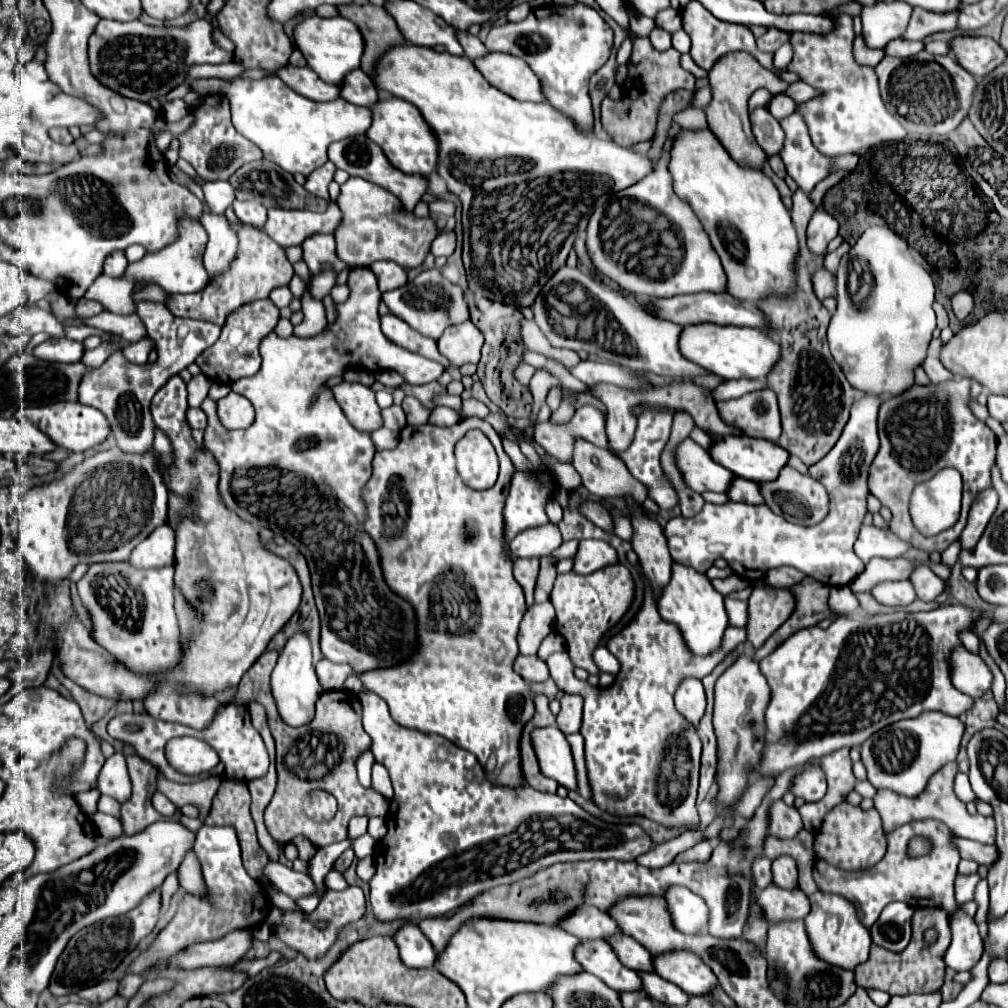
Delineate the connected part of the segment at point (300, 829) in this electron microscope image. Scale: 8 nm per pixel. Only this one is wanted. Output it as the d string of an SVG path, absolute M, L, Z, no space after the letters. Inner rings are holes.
M264 652L254 666L242 676L240 688L236 694L238 704L248 704L258 700L264 704L270 730L276 740L276 770L278 770L278 788L274 792L272 802L264 812L266 828L276 840L292 840L296 836L306 836L312 844L332 844L340 842L348 835L348 825L352 816L384 816L388 812L388 804L384 798L360 786L356 776L356 760L362 752L370 750L370 736L362 728L362 706L356 694L346 690L322 692L316 702L316 716L310 724L302 728L290 728L280 720L278 708L274 704L274 696L270 692L270 672L274 670L274 662L278 660L278 652ZM332 758L332 766L330 766ZM324 772L324 774L322 774ZM320 776L320 778L306 778ZM312 790L326 790L338 800L338 812L328 822L316 822L306 816L302 802Z

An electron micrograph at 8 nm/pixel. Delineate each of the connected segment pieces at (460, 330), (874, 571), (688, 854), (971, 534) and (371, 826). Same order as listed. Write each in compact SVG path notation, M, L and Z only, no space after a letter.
M466 320L462 324L452 324L450 328L446 328L446 332L442 332L442 336L438 338L438 350L454 366L462 366L466 362L478 364L482 342L482 332L470 320Z
M874 558L866 564L866 570L850 584L852 592L870 592L876 584L890 582L890 580L908 580L910 572L914 570L916 564L908 558Z
M696 844L696 850L682 852L682 856L678 856L676 862L692 862L692 860L704 862L704 860L708 860L710 854L712 854L712 846L710 844Z
M986 488L982 490L972 508L970 508L970 516L968 516L968 524L960 536L960 542L962 542L962 548L974 548L974 544L978 542L978 538L982 536L986 524L990 522L994 510L998 506L998 494L994 488Z
M370 818L368 822L368 834L376 840L380 840L384 834L386 834L386 824L384 824L384 818Z

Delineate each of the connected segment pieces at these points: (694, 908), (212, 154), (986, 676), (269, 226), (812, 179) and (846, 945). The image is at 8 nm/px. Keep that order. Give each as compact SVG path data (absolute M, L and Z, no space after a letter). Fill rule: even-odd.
M674 886L666 892L668 912L672 914L674 926L684 934L702 934L708 932L708 908L694 892L682 886Z
M206 98L198 108L194 108L194 124L190 130L178 136L180 158L188 160L192 168L204 180L228 180L242 164L260 160L262 152L246 138L242 138L230 122L230 108L222 98Z
M966 648L954 650L952 684L960 692L972 698L980 698L992 688L992 680L994 680L992 670L986 666L986 662L980 656L970 654Z
M330 202L330 208L322 214L310 210L286 210L286 208L268 208L268 220L260 228L282 248L302 244L308 236L322 232L332 234L342 222L340 208Z
M794 110L794 114L782 118L780 126L786 132L786 140L784 140L784 148L780 150L780 158L786 166L786 172L796 180L796 184L802 190L810 192L820 180L824 180L824 176L830 176L830 172L844 170L846 174L850 174L856 168L858 154L842 154L842 156L824 156L824 154L820 154L818 148L814 148L814 144L810 140L810 134L808 134L808 128L806 128L806 122L804 122L804 116L798 110Z
M822 892L812 894L810 904L812 910L804 918L804 924L816 954L822 956L822 960L848 970L854 970L858 964L866 962L872 946L872 938L869 929L862 926L854 904L850 904L850 900L842 900L842 896L822 894Z

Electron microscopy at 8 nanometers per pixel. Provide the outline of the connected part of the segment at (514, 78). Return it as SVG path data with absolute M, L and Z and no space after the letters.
M492 52L486 58L480 58L478 62L474 60L474 64L492 86L506 92L508 96L516 100L546 102L540 80L524 60L514 58L510 54Z

